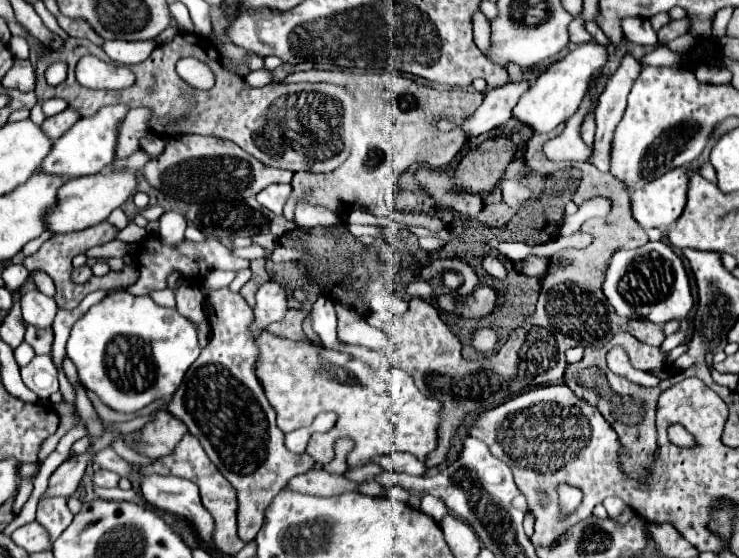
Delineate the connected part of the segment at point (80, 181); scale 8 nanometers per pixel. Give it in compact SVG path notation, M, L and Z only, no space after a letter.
M104 169L102 173L88 175L88 177L74 177L68 179L58 191L58 205L46 217L48 231L54 233L72 233L82 231L86 227L102 223L114 209L122 207L138 187L138 175L132 169Z

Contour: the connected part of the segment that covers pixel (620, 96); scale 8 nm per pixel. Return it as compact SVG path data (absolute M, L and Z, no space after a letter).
M626 55L622 59L622 65L618 67L618 71L610 77L606 91L600 95L598 105L594 109L596 141L594 141L594 155L590 157L590 163L596 165L604 173L610 173L612 133L624 115L626 97L638 77L638 73L640 73L640 63L634 57Z

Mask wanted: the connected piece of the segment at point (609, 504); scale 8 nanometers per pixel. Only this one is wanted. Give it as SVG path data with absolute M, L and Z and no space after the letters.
M608 497L603 501L603 506L606 508L609 517L614 518L624 507L624 501L618 499L618 497Z

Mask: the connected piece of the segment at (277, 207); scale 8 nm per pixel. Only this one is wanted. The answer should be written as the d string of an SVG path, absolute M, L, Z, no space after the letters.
M268 185L266 189L262 189L262 191L256 195L256 201L258 201L262 207L270 209L272 213L280 215L288 193L290 193L290 185Z

